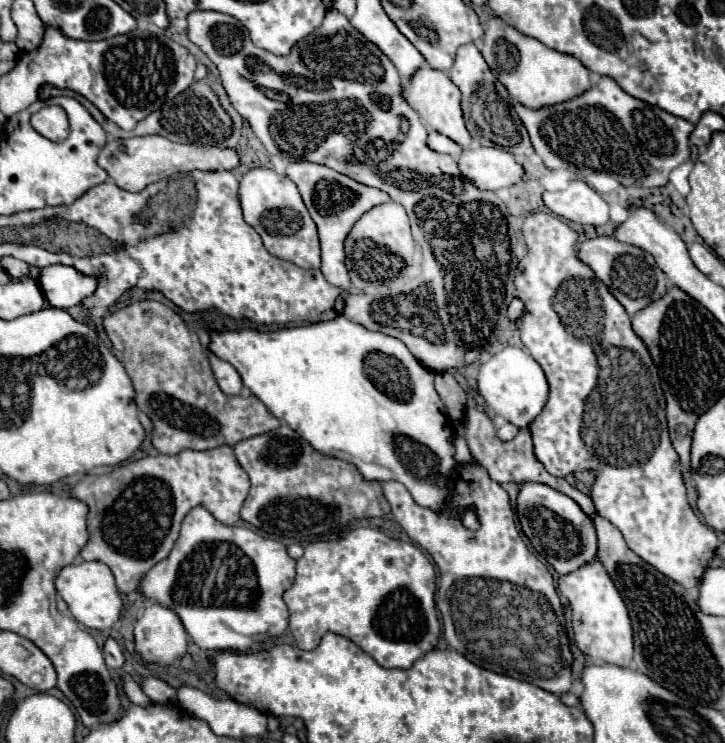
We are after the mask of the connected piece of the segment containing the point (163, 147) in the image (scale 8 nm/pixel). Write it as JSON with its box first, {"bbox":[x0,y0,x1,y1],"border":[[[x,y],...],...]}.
{"bbox":[98,135,240,191],"border":[[[146,135],[146,137],[130,137],[130,139],[114,139],[110,137],[106,147],[100,151],[98,159],[100,167],[108,171],[108,175],[116,181],[118,187],[126,191],[142,191],[150,183],[156,183],[174,173],[188,173],[194,169],[200,171],[222,171],[222,169],[236,169],[240,165],[240,153],[232,147],[220,145],[192,145],[192,143],[174,143],[164,139],[162,135]]]}

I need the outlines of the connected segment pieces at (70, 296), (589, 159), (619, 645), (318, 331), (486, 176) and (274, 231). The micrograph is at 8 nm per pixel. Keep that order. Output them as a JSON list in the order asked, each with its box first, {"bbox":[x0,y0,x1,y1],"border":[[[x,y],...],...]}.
[{"bbox":[38,263,98,309],"border":[[[56,263],[42,269],[38,277],[44,297],[50,301],[52,307],[70,309],[80,305],[86,297],[92,297],[98,287],[96,275],[84,275],[74,267]]]},{"bbox":[514,77,694,187],"border":[[[602,77],[598,85],[568,103],[538,111],[520,103],[514,103],[514,107],[544,165],[548,169],[566,169],[580,179],[592,171],[608,171],[626,187],[664,187],[670,171],[690,159],[688,137],[694,125],[628,95],[610,77]]]},{"bbox":[557,561,632,667],"border":[[[600,561],[580,567],[580,571],[572,571],[572,575],[560,576],[557,586],[572,605],[576,643],[582,647],[582,653],[608,665],[632,667],[632,625],[628,619],[628,609],[624,607],[620,593],[616,591],[612,579],[608,579],[608,573]]]},{"bbox":[208,315,458,513],"border":[[[338,315],[332,321],[322,321],[322,323],[312,323],[312,325],[302,325],[302,327],[290,327],[290,329],[278,329],[278,331],[270,331],[270,333],[260,333],[256,329],[242,329],[242,331],[218,331],[218,329],[210,329],[208,331],[208,351],[214,353],[216,357],[228,361],[242,377],[242,383],[270,409],[270,413],[288,423],[290,429],[298,429],[298,433],[322,455],[330,455],[336,459],[342,459],[346,463],[352,463],[360,475],[366,481],[398,481],[402,483],[410,495],[414,497],[414,501],[422,507],[428,507],[436,513],[444,513],[444,501],[448,499],[448,495],[452,493],[450,489],[450,481],[452,481],[452,473],[458,467],[456,459],[454,459],[454,427],[452,421],[446,417],[446,409],[442,399],[438,397],[436,389],[434,389],[434,373],[430,369],[426,369],[424,365],[420,365],[420,361],[408,351],[408,347],[390,335],[384,335],[380,331],[370,331],[360,323],[354,323],[350,319],[346,319],[344,315]]]},{"bbox":[458,147,524,191],"border":[[[494,147],[464,151],[458,159],[458,167],[476,187],[492,191],[516,185],[524,177],[524,167],[508,151]]]},{"bbox":[238,167,320,269],"border":[[[256,167],[242,175],[238,197],[244,221],[256,229],[268,253],[272,253],[278,259],[290,261],[302,269],[320,269],[320,245],[316,225],[310,219],[310,213],[294,181],[290,181],[286,175],[278,175],[272,169]]]}]

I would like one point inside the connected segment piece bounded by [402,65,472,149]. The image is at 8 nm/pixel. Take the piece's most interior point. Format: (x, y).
(430, 93)

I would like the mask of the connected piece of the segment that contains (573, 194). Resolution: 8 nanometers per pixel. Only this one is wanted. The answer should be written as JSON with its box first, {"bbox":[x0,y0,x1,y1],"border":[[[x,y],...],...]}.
{"bbox":[542,171,608,225],"border":[[[550,171],[548,175],[542,199],[554,215],[586,225],[604,225],[608,221],[606,201],[584,181],[568,183],[560,179],[560,173]]]}

